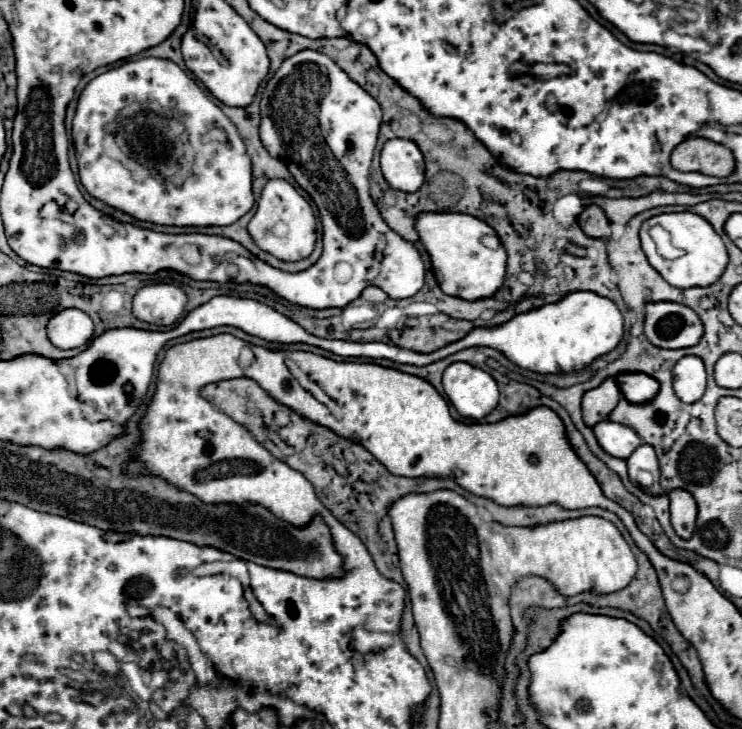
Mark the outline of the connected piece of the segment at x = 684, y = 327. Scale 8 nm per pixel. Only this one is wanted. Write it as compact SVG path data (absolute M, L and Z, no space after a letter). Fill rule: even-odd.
M648 302L644 334L658 348L694 346L704 332L698 314L678 302Z

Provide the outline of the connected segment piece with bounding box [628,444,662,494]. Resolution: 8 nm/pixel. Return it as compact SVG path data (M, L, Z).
M650 444L638 446L638 450L634 450L634 454L628 458L628 474L630 474L630 480L632 482L636 482L636 474L640 470L648 470L654 476L654 484L648 488L648 492L650 494L662 494L662 488L658 484L658 478L660 478L658 456L656 456L654 446L650 446Z

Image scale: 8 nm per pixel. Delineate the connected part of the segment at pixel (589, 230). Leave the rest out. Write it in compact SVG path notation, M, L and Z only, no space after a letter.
M586 206L584 212L578 216L578 226L590 236L590 238L610 238L610 220L606 218L604 210L600 206Z

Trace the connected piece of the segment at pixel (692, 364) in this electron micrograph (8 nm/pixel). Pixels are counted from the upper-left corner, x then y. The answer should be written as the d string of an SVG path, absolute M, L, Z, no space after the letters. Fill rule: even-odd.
M684 356L674 366L674 392L682 402L696 402L706 390L706 370L698 356Z

